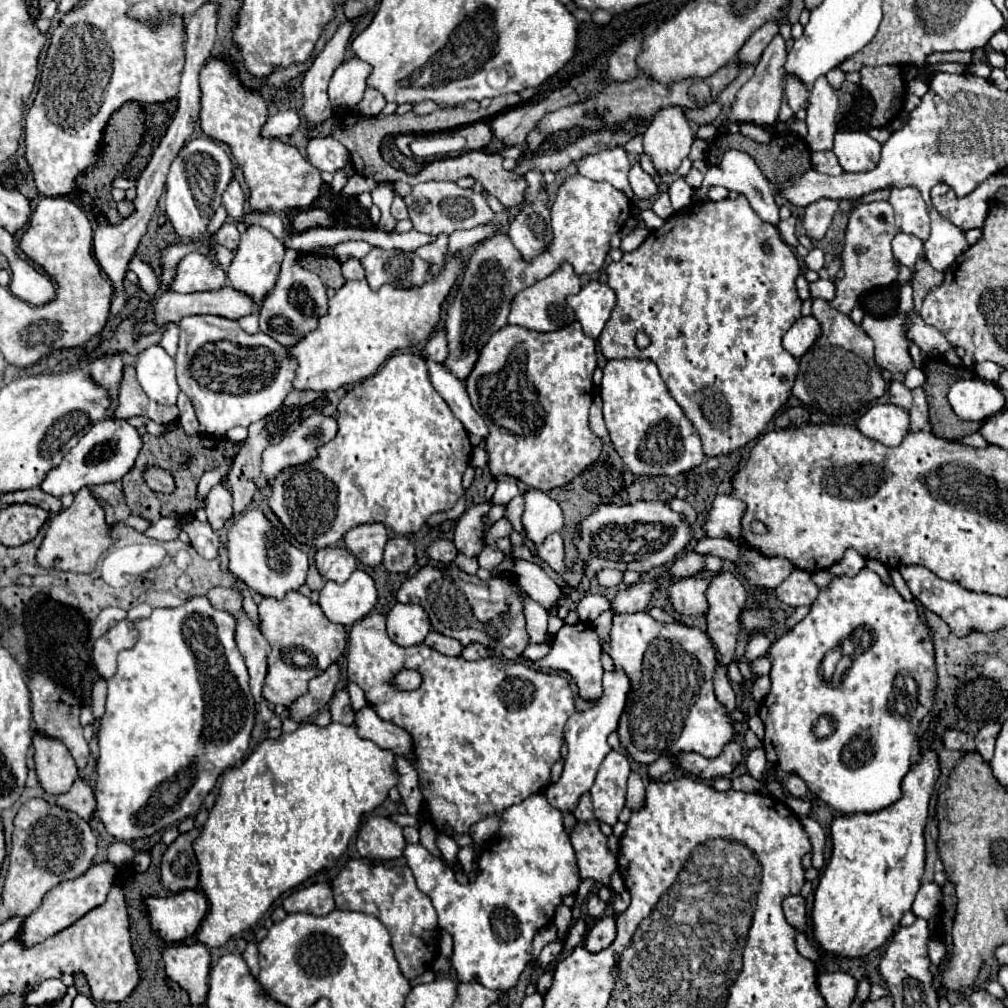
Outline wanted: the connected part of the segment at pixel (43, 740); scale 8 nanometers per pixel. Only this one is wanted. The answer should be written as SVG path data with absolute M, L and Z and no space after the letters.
M33 732L33 746L39 784L49 794L65 794L73 780L79 776L77 764L71 758L67 746L61 740L41 732Z

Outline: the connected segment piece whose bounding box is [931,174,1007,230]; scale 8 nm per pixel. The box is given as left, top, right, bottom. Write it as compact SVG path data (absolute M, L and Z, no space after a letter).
M993 174L983 184L979 184L977 190L971 192L967 198L957 198L948 185L937 184L931 189L931 201L939 214L949 218L959 228L975 230L983 228L989 204L995 200L995 192L1001 186L1007 186L1007 176Z

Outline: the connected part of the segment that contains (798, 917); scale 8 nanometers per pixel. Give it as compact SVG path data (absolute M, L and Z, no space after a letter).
M787 896L783 900L783 912L785 918L791 926L795 926L797 930L805 928L805 898L803 896Z

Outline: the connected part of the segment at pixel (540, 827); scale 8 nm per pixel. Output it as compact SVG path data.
M533 794L525 798L521 804L515 804L505 810L501 818L499 842L493 842L479 856L479 874L473 884L457 884L455 872L443 864L441 858L429 854L421 844L407 844L403 852L413 876L417 880L417 888L427 894L437 910L439 928L447 930L453 936L453 956L451 964L457 972L459 982L479 982L485 988L493 990L509 990L517 984L519 974L533 960L531 940L539 928L547 922L553 922L555 906L561 904L563 894L573 894L579 886L579 870L575 864L573 846L563 830L563 816L555 810L543 794Z

